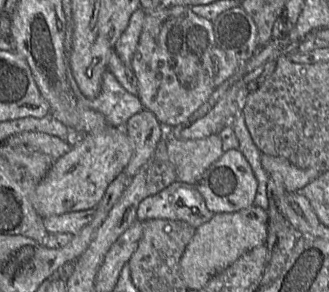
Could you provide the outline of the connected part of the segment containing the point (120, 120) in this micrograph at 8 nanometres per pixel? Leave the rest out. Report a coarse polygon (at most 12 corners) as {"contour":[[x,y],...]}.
{"contour":[[109,70],[101,90],[85,106],[101,113],[109,125],[124,127],[144,109]]}

